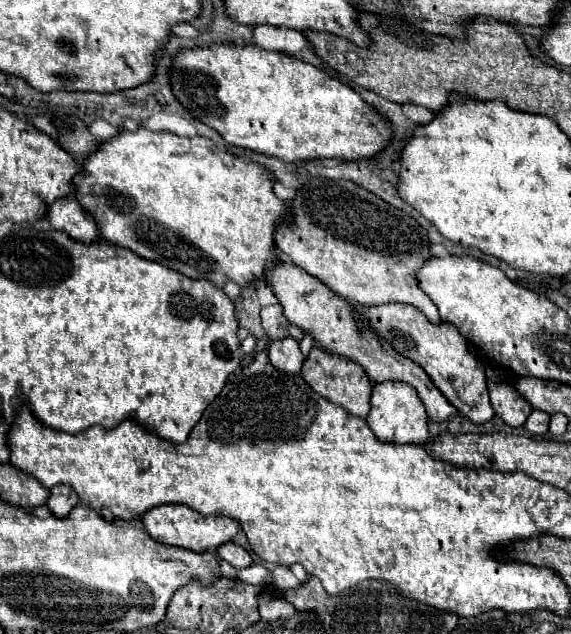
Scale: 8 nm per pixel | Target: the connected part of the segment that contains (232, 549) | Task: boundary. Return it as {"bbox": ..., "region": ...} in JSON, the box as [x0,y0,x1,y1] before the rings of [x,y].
{"bbox":[217,542,253,568],"region":[[[225,542],[223,546],[219,546],[217,554],[223,560],[227,560],[231,566],[235,566],[235,568],[245,568],[245,566],[249,566],[253,562],[251,556],[249,556],[249,552],[245,548],[233,544],[233,542]]]}

